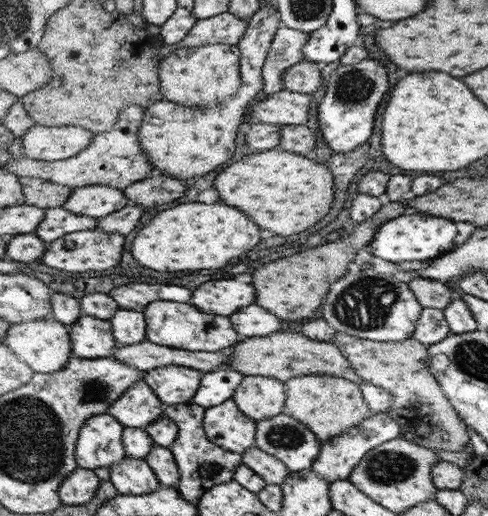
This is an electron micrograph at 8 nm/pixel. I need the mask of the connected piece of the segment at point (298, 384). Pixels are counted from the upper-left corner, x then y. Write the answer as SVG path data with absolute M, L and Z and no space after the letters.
M302 375L285 382L286 401L283 414L304 422L323 442L347 429L360 425L374 413L360 392L360 385L333 375Z

